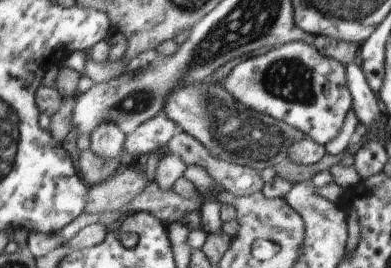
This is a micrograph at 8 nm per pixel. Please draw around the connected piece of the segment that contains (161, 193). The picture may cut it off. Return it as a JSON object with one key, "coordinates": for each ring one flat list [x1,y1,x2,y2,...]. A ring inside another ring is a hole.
{"coordinates":[[149,182,143,193,140,193,126,212,149,212,159,217,163,223,170,225,183,219,186,213,200,210,202,198,199,194,193,198,183,198,181,195,171,193,170,190,162,190,158,183]]}

